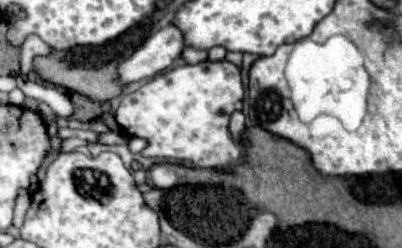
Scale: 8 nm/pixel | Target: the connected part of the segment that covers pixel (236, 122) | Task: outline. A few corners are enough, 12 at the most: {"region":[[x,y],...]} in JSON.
{"region":[[233,112],[229,130],[235,140],[239,140],[245,130],[243,112]]}

